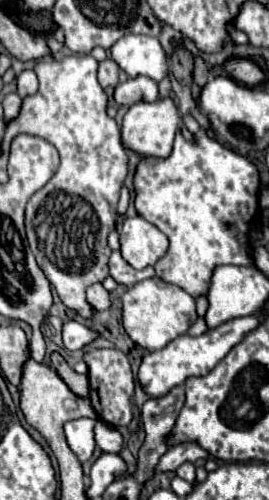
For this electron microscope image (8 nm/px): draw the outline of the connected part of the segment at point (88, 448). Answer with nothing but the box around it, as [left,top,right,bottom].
[64,418,96,462]

